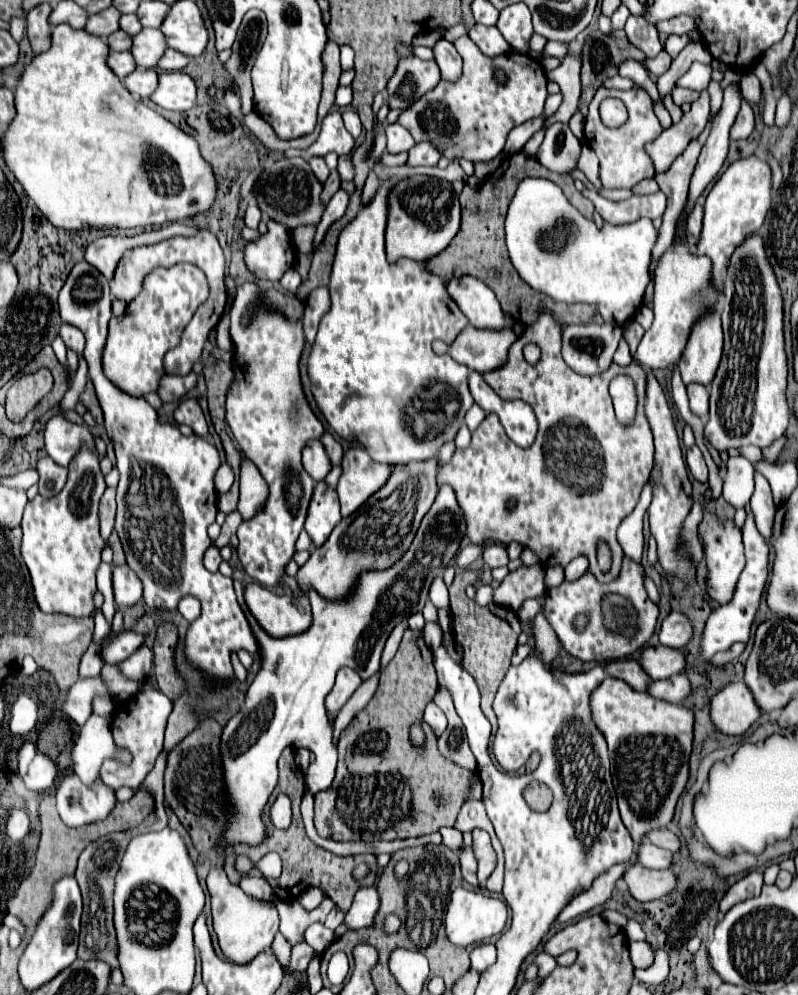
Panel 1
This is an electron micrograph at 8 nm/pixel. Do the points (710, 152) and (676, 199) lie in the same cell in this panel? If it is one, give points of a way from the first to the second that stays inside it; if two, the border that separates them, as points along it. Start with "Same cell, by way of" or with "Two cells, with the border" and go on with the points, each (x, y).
Two cells, with the border (685, 213), (690, 180), (699, 158), (701, 147), (703, 147), (709, 136), (712, 125), (711, 121)

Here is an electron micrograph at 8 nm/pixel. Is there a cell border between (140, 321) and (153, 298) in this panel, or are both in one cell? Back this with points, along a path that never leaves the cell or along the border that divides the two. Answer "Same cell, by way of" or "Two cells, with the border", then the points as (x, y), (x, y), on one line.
Same cell, by way of (147, 310)

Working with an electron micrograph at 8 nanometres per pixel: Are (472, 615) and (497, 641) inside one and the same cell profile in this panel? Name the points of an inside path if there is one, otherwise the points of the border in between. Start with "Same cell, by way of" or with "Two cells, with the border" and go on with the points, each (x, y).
Same cell, by way of (476, 628)

